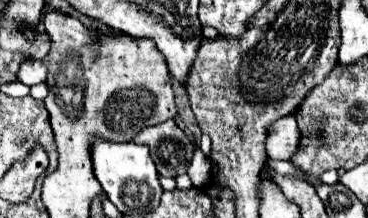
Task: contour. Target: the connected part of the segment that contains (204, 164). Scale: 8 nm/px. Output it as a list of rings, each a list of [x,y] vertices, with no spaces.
[[[196,149],[194,157],[190,161],[190,167],[188,167],[188,177],[192,179],[192,185],[198,187],[198,189],[206,187],[210,183],[210,179],[212,179],[210,171],[212,171],[210,159],[200,149]]]

